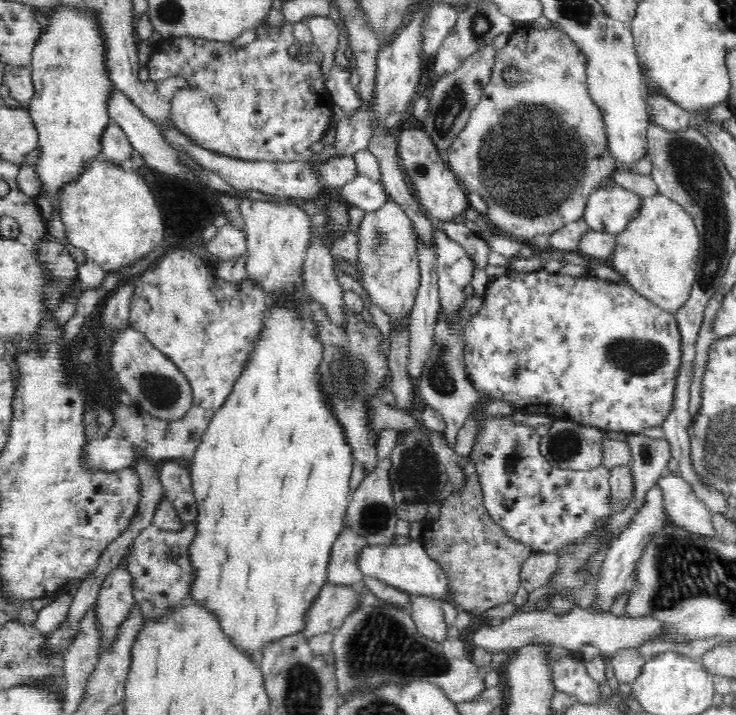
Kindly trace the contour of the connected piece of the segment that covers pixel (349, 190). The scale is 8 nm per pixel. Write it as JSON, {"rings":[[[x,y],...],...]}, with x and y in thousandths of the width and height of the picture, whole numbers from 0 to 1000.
{"rings":[[[490,245],[470,262],[465,262],[463,271],[473,285],[495,294],[496,298],[516,294],[524,285],[527,274],[520,259],[504,255]]]}

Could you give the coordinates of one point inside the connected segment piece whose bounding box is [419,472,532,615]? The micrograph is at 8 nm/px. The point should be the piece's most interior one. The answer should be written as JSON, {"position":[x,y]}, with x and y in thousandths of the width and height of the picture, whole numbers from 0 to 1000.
{"position":[656,789]}

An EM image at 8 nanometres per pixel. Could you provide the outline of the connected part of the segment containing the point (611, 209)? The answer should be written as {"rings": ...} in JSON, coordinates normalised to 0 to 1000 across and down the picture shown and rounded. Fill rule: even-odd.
{"rings":[[[823,256],[799,280],[791,302],[807,323],[842,329],[861,305],[870,302],[874,277],[845,259]]]}

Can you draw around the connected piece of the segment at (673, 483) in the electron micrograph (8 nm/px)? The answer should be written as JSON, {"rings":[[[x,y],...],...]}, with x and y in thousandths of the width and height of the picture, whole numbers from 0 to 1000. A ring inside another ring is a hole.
{"rings":[[[906,659],[902,662],[905,662],[905,664],[897,667],[894,676],[897,676],[897,681],[899,681],[902,710],[908,722],[908,729],[924,741],[946,745],[947,748],[951,747],[958,754],[974,751],[973,740],[966,729],[966,715],[942,691],[939,687],[940,680],[935,678],[923,663],[918,664],[918,662]]]}

